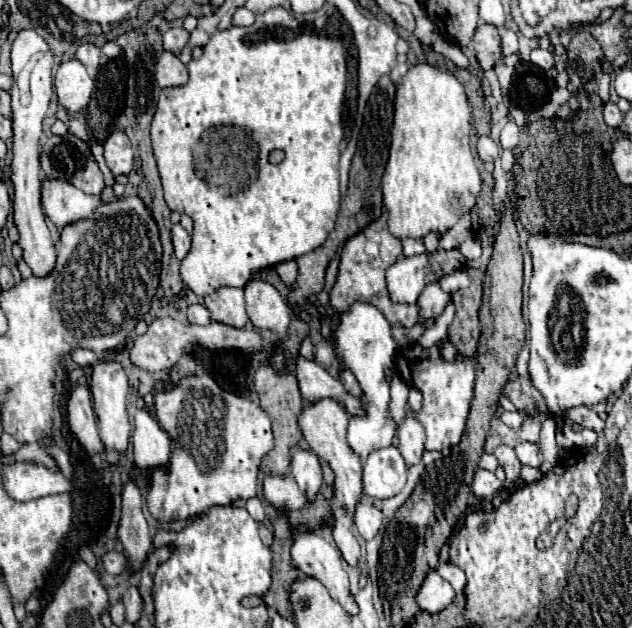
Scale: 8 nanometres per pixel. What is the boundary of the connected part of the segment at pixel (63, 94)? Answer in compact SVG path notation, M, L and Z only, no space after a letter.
M76 58L66 60L60 64L56 76L54 76L54 90L58 96L58 102L72 114L82 112L92 94L94 82L86 72L86 66L80 64Z

